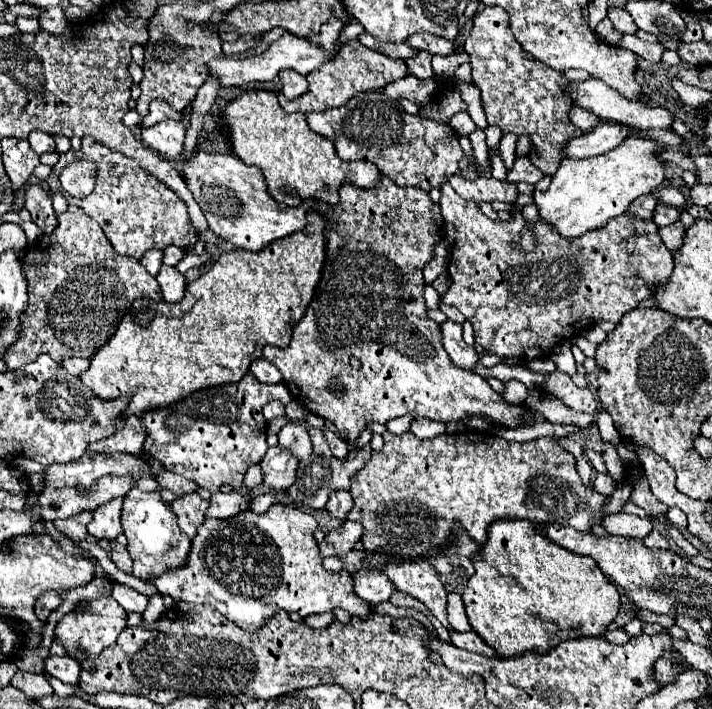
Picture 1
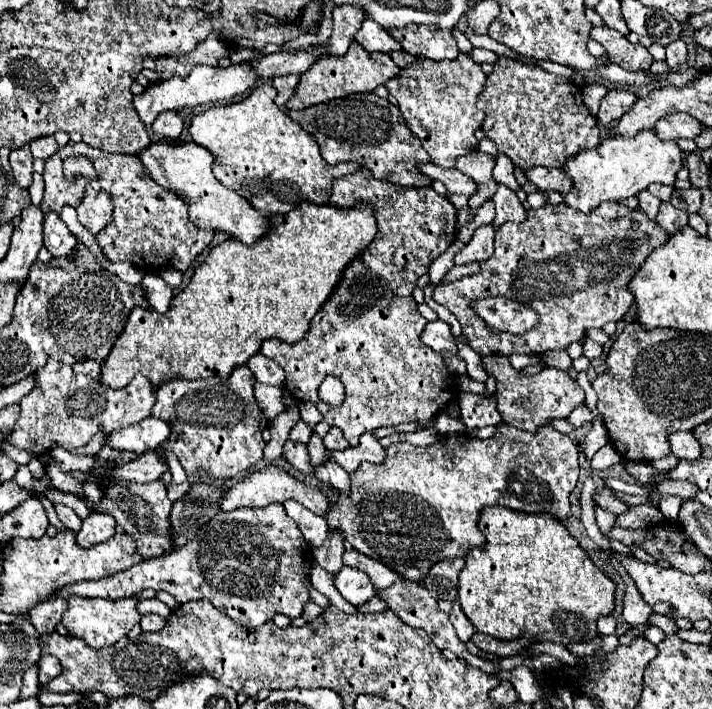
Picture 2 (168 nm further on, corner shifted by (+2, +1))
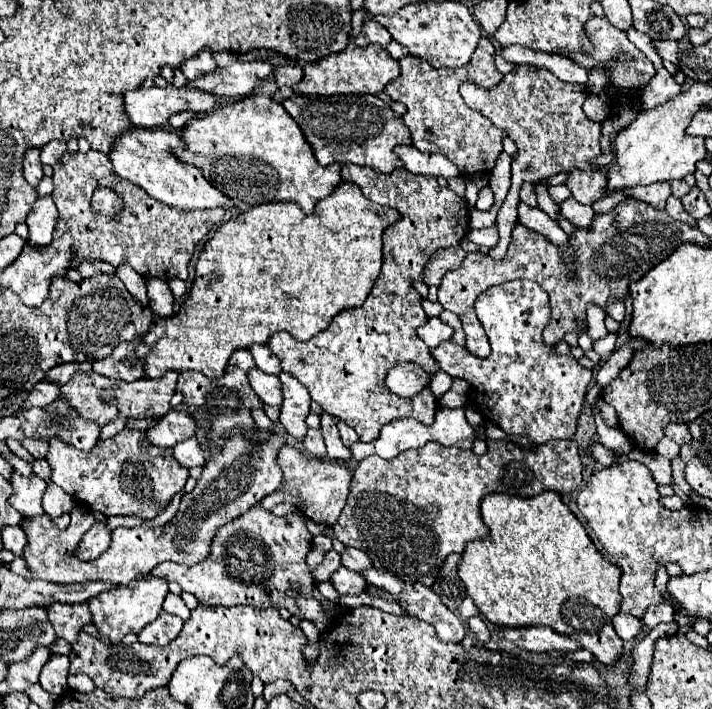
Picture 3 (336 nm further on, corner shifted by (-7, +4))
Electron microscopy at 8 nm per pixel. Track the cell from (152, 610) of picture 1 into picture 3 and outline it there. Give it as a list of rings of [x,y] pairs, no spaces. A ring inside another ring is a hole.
[[[161,612],[157,620],[153,620],[149,626],[145,626],[139,634],[137,640],[143,644],[155,644],[155,646],[167,646],[177,638],[177,634],[183,628],[183,620],[179,616]]]

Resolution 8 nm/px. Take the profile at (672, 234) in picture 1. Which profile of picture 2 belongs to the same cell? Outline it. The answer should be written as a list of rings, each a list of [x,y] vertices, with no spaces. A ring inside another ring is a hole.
[[[670,201],[660,205],[660,213],[656,217],[656,223],[666,231],[666,233],[676,233],[680,227],[684,227],[688,223],[688,213],[684,213],[682,209],[674,209],[674,205]]]

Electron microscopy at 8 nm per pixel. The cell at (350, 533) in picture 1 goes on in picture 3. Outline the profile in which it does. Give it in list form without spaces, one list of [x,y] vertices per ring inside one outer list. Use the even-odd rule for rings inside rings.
[[[329,550],[329,552],[325,554],[325,560],[323,560],[315,570],[311,570],[313,582],[315,582],[315,584],[327,582],[329,576],[331,576],[339,566],[341,566],[341,556],[339,556],[339,552],[337,552],[337,550]]]

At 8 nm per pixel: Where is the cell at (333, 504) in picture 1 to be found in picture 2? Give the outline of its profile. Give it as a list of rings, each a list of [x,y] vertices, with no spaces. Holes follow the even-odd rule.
[[[326,461],[324,465],[316,467],[316,477],[322,481],[322,485],[338,491],[340,495],[350,491],[350,475],[334,461]]]

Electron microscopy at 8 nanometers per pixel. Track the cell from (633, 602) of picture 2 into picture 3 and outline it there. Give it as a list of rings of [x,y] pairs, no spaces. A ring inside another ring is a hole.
[[[663,602],[663,604],[657,604],[657,606],[651,606],[645,616],[643,616],[643,622],[649,626],[649,628],[655,628],[657,624],[661,622],[671,622],[675,616],[675,610],[671,604]]]

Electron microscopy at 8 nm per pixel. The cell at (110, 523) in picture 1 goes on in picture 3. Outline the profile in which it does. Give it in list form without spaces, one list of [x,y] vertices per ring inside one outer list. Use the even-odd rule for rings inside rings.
[[[95,522],[91,526],[91,530],[81,538],[75,556],[79,560],[95,560],[99,558],[99,554],[103,554],[111,544],[111,532],[105,526],[105,522]]]

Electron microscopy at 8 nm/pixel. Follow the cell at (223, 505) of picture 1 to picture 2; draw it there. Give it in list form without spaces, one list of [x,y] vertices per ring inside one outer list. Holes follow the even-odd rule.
[[[268,467],[268,469],[262,469],[262,471],[254,471],[252,475],[244,477],[234,487],[230,487],[228,491],[222,493],[222,499],[220,499],[218,507],[220,507],[220,511],[228,513],[228,511],[234,511],[234,509],[240,509],[240,507],[266,507],[270,503],[284,503],[286,499],[294,499],[294,501],[302,503],[304,507],[308,507],[310,511],[314,511],[318,515],[324,515],[326,509],[328,509],[328,499],[322,491],[296,481],[294,477],[290,477],[286,471],[282,471],[278,467]]]

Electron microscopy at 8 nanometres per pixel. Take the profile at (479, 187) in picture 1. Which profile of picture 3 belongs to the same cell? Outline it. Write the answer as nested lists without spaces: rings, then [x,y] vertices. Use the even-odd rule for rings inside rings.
[[[395,146],[395,154],[403,162],[405,170],[411,174],[425,174],[425,176],[443,176],[443,178],[455,178],[459,176],[459,170],[443,158],[443,154],[425,154],[419,152],[413,146]]]

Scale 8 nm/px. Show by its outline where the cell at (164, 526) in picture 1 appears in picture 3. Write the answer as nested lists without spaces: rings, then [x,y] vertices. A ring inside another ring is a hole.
[[[125,428],[113,438],[93,446],[93,450],[77,450],[75,446],[51,436],[45,460],[51,466],[51,480],[69,492],[79,504],[105,516],[139,516],[155,518],[167,508],[171,498],[183,490],[189,468],[173,458],[171,448],[157,448],[145,442],[145,430]]]

